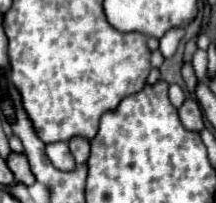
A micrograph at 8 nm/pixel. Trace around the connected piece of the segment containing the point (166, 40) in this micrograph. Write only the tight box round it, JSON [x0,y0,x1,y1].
[159,28,185,58]

